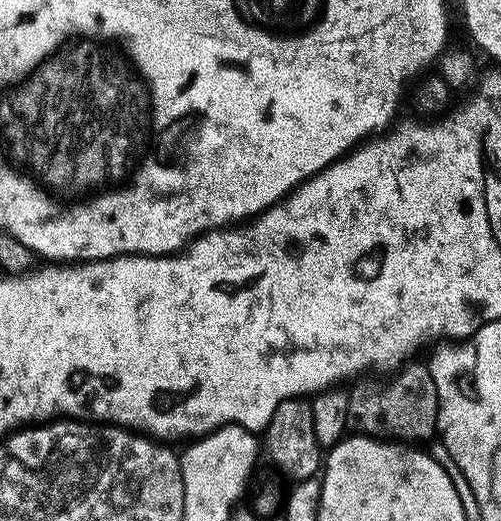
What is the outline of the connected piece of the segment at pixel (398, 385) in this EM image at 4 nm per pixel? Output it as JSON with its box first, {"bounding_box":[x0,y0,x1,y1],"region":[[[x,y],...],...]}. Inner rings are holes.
{"bounding_box":[347,361,439,444],"region":[[[406,361],[396,371],[398,374],[386,382],[352,383],[354,386],[349,390],[347,400],[350,431],[402,444],[425,444],[437,434],[439,396],[435,392],[435,380],[431,380],[431,372],[424,361],[415,361]]]}

